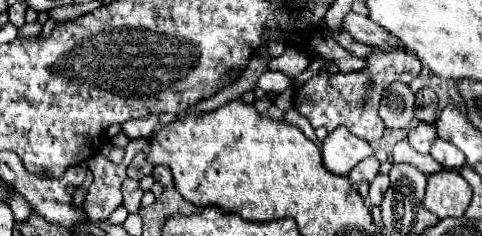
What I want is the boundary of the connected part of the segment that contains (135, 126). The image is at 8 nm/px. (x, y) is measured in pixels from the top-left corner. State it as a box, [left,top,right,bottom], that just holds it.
[123,115,159,141]

